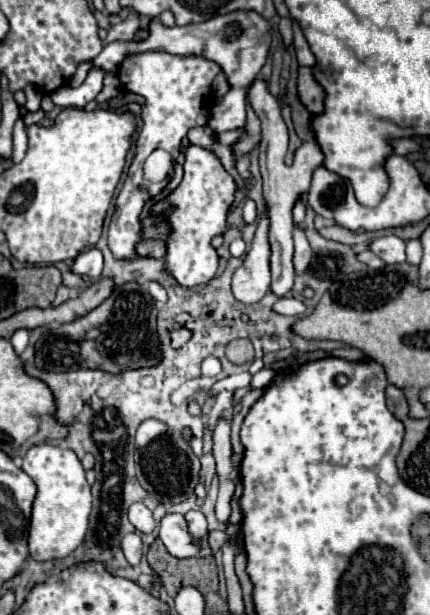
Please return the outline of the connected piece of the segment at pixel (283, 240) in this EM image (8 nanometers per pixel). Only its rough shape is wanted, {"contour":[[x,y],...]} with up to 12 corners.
{"contour":[[263,79],[247,101],[261,119],[259,167],[269,213],[271,293],[293,287],[291,209],[311,175],[283,157],[287,127]]}

